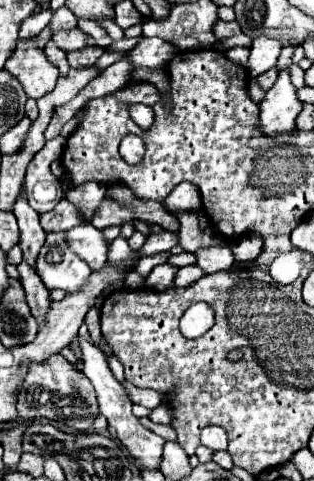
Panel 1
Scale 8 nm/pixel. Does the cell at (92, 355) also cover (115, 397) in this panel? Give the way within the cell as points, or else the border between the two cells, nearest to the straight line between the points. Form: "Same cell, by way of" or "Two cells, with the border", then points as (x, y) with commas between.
Same cell, by way of (97, 377)

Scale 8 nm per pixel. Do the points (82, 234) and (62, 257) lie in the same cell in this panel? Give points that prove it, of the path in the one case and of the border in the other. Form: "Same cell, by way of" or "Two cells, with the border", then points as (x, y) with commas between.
Two cells, with the border (64, 232), (66, 235), (66, 246), (74, 254), (77, 254), (78, 258), (85, 261), (92, 272)

